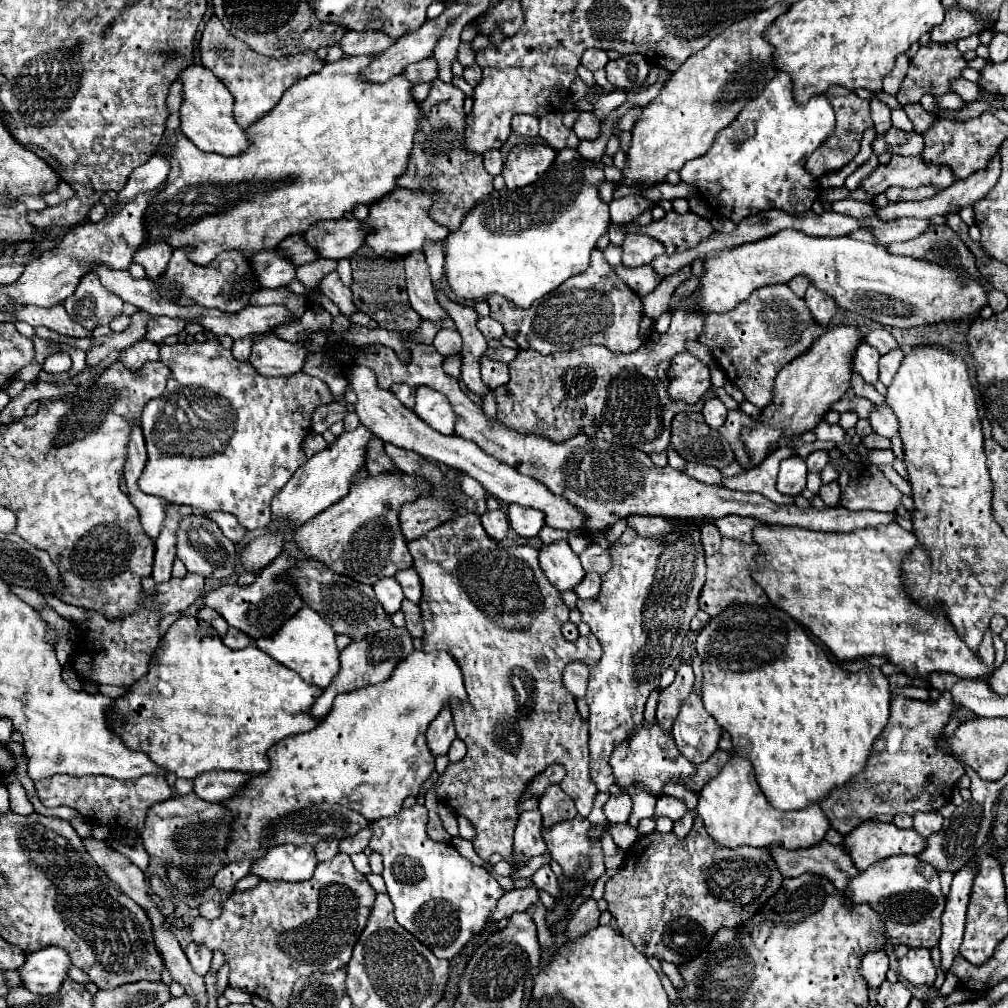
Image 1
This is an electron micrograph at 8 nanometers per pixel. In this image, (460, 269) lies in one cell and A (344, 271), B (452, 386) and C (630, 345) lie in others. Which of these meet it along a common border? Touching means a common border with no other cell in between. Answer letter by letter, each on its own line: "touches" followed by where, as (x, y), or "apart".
A: apart
B: apart
C: touches (547, 292)

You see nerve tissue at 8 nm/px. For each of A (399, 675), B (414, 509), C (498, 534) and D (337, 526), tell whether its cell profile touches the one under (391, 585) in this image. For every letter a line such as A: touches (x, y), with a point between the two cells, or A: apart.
A: apart
B: apart
C: apart
D: touches (382, 577)

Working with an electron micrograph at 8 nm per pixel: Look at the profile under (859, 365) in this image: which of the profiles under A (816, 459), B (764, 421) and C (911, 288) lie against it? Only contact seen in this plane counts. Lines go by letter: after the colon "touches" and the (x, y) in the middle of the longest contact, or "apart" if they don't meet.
A: apart
B: touches (854, 355)
C: apart

